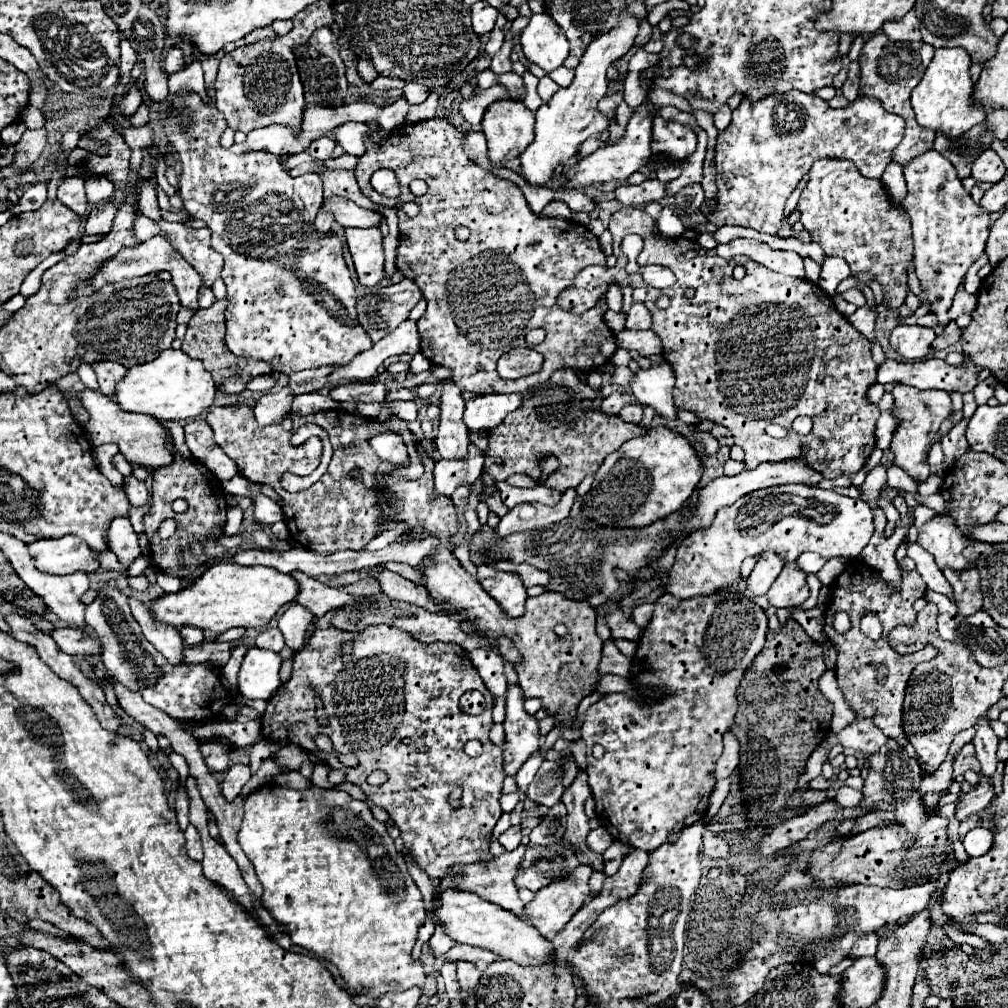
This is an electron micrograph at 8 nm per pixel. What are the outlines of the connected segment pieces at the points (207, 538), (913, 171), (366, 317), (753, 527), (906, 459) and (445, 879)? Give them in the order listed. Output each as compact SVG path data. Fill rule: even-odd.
M174 445L170 447L170 451L174 455L174 461L166 467L158 467L152 471L152 501L150 501L150 511L144 515L144 527L150 541L152 565L158 567L158 571L168 573L172 577L186 577L200 565L206 565L208 561L222 559L228 555L228 549L218 543L226 523L226 497L222 485L202 463L198 463L196 459L182 457L182 453ZM176 499L184 499L188 503L188 509L184 513L174 513L172 503ZM164 519L176 521L176 533L168 539L160 539L156 533ZM194 541L200 541L204 545L204 553L200 557L194 557L190 553L190 545ZM178 551L184 551L182 557L178 557Z
M928 149L916 155L906 167L904 177L908 183L908 195L904 199L906 213L912 219L914 261L916 275L922 285L920 303L930 305L930 313L936 315L938 325L948 325L948 309L962 283L968 267L982 255L990 229L990 213L972 201L964 191L962 181L956 175L952 163L936 149ZM930 199L934 199L930 203Z
M404 279L398 285L390 287L366 289L366 295L358 297L356 303L358 321L372 341L380 341L394 327L398 327L398 323L408 319L412 307L420 301L420 297L420 287L410 279Z
M778 485L778 487L766 487L762 491L754 491L750 495L744 495L730 507L722 507L706 531L698 531L690 535L684 543L680 543L676 551L674 567L670 569L670 581L668 591L678 599L690 599L696 595L710 595L712 591L718 591L722 587L730 587L740 579L740 563L746 557L756 557L764 551L776 551L782 555L786 563L796 561L804 551L818 553L826 559L830 557L858 557L860 551L868 545L870 537L874 533L874 515L866 501L852 499L838 495L836 491L824 491L818 487L808 485Z
M894 385L892 389L894 395L894 405L892 413L898 419L898 427L894 431L894 439L890 445L890 451L894 453L894 463L904 469L912 479L916 481L926 481L930 467L926 463L928 451L932 447L932 439L940 429L940 423L952 415L952 401L950 395L944 391L918 391L914 387L906 385Z
M520 845L518 849L510 851L510 853L502 853L500 857L494 857L492 861L486 861L486 863L472 863L472 865L454 865L450 867L450 871L446 871L446 875L440 877L440 883L438 883L438 889L440 891L446 891L446 889L458 889L458 891L468 891L468 893L476 893L478 897L482 897L484 901L490 901L490 903L496 903L500 905L502 909L518 915L518 917L524 917L524 903L520 901L518 897L518 891L514 887L514 871L518 871L518 863L522 861L522 855L524 855L526 847Z

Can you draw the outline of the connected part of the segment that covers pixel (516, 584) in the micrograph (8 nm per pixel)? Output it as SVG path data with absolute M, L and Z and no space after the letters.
M478 565L478 581L510 617L524 615L524 601L528 595L518 575L496 571L492 565Z

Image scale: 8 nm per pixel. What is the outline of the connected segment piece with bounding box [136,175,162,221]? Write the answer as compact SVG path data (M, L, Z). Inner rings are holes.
M136 175L136 183L140 187L140 209L144 211L146 217L160 221L160 209L158 209L158 201L156 201L156 179L148 181L142 179L140 175Z

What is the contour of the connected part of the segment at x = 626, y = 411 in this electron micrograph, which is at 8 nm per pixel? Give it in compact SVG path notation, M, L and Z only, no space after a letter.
M630 403L630 405L626 405L620 411L620 417L626 423L640 423L642 421L642 415L644 415L644 405L640 405L640 403Z

